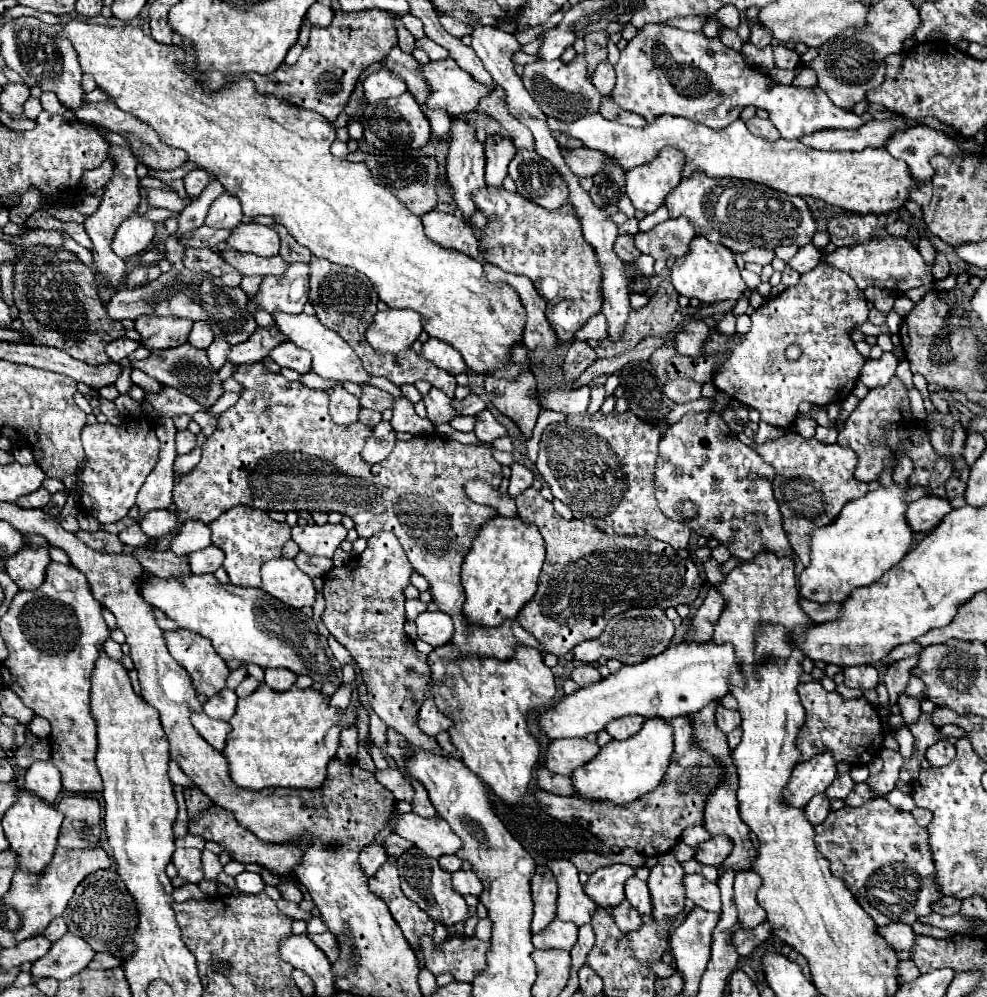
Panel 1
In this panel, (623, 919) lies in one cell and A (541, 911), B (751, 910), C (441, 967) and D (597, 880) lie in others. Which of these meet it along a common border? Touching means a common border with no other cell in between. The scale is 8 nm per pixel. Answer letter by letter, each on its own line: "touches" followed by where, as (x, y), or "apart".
A: apart
B: apart
C: apart
D: touches (618, 904)

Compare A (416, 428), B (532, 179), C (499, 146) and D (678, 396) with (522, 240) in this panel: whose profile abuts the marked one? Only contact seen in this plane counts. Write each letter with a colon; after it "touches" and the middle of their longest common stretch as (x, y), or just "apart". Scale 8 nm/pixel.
A: apart
B: touches (537, 203)
C: touches (493, 186)
D: apart

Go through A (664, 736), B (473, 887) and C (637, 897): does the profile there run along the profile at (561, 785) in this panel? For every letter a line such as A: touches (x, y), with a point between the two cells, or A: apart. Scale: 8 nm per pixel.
A: touches (572, 785)
B: apart
C: apart

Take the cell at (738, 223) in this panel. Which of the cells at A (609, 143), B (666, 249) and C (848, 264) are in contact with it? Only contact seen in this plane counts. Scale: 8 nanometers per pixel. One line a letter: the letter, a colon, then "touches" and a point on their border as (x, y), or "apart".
A: touches (745, 180)
B: touches (688, 221)
C: apart

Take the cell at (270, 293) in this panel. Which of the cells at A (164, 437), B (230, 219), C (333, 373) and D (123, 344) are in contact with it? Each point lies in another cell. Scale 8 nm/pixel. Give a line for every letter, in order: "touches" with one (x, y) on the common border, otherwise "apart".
A: apart
B: apart
C: touches (287, 313)
D: apart

